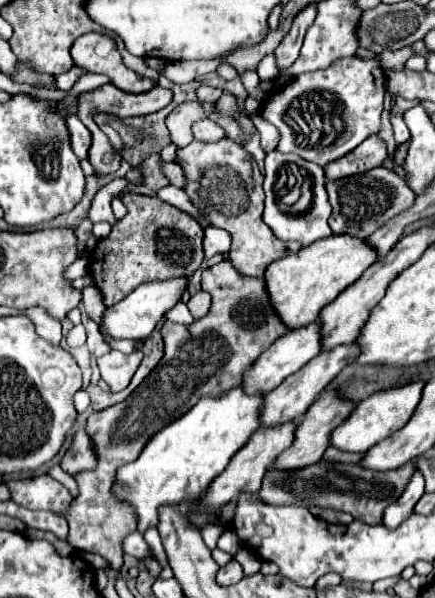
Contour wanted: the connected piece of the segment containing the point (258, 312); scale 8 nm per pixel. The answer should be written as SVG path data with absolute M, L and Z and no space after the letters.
M222 260L216 266L210 266L202 272L202 290L206 290L212 296L212 306L210 312L200 318L194 320L192 324L184 326L184 324L174 324L174 322L164 322L162 326L162 338L164 338L164 358L160 360L160 364L154 368L154 372L122 402L102 410L102 412L94 412L88 416L86 422L86 434L92 440L94 446L94 454L96 454L96 468L94 470L84 470L74 474L74 480L78 482L78 496L72 502L70 514L66 516L70 532L68 532L68 544L76 550L82 552L94 552L100 554L114 570L122 568L122 538L130 532L136 530L136 522L134 522L134 514L130 514L130 510L126 510L126 506L122 506L122 502L114 502L112 494L110 494L110 486L114 480L114 474L118 470L118 466L124 466L128 462L132 462L134 458L140 456L140 452L144 450L144 446L148 444L148 440L160 432L164 428L164 420L166 426L172 424L174 420L178 420L182 414L186 414L202 396L224 396L228 390L240 386L242 382L242 372L282 334L286 334L286 326L282 326L278 322L278 318L268 324L268 314L274 314L274 310L270 310L270 302L266 298L266 290L264 290L264 280L262 278L254 278L254 276L242 276L230 260Z

